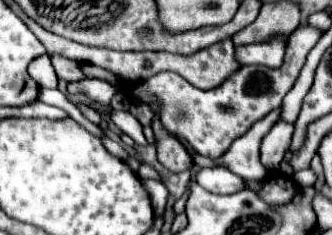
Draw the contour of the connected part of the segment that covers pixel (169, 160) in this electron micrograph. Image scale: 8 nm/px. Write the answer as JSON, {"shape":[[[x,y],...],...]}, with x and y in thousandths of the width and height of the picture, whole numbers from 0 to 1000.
{"shape":[[[467,464],[461,557],[467,557],[467,591],[473,591],[473,668],[503,719],[515,719],[521,736],[539,736],[581,702],[581,685],[575,685],[569,651],[551,634],[551,617],[527,583],[515,583],[509,557],[479,523],[473,464]]]}

